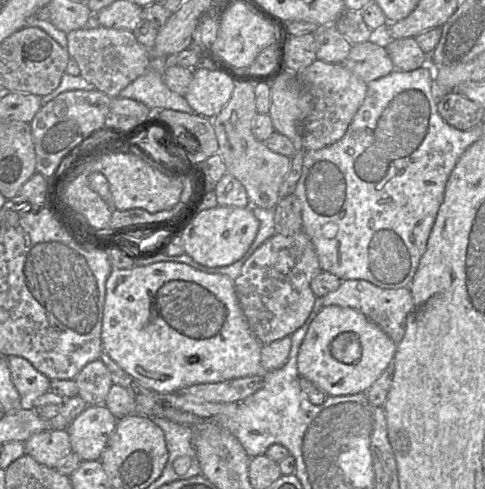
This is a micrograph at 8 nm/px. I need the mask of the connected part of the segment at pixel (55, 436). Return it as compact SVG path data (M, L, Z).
M48 430L32 435L24 442L25 454L38 463L55 468L58 462L72 452L66 430Z

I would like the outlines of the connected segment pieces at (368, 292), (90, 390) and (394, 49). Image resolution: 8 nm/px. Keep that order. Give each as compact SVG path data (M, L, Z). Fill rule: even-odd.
M344 280L338 289L322 298L322 305L349 307L360 312L378 325L394 343L398 344L405 334L406 318L412 309L412 295L407 287L385 289L365 280Z
M94 360L89 362L74 379L78 396L88 406L105 405L108 392L113 384L111 375L102 361Z
M415 38L389 40L385 48L397 71L413 71L428 64L428 55L421 50Z

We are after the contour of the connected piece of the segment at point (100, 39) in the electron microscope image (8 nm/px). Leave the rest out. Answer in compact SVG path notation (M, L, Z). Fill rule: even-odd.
M100 26L99 28L94 29L87 29L87 28L81 28L77 30L72 30L71 32L67 33L67 41L68 41L68 54L70 58L74 59L76 63L79 66L80 69L80 75L89 83L93 84L96 88L96 90L103 92L110 98L116 98L119 96L119 93L126 88L130 83L132 83L135 79L137 79L139 76L143 75L148 67L151 64L151 54L148 49L143 47L136 39L135 35L133 34L133 31L123 30L123 29L113 29L113 28L106 28L104 26Z

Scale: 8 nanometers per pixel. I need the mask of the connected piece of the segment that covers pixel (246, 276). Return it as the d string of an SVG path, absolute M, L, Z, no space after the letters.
M303 231L290 236L274 234L245 261L240 275L233 281L234 287L249 327L262 345L291 336L305 323L316 301L310 282L320 272L321 267L314 245Z

